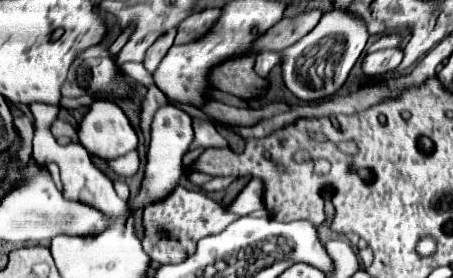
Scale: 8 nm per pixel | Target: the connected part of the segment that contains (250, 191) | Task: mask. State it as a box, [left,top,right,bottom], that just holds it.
[225,179,263,217]

